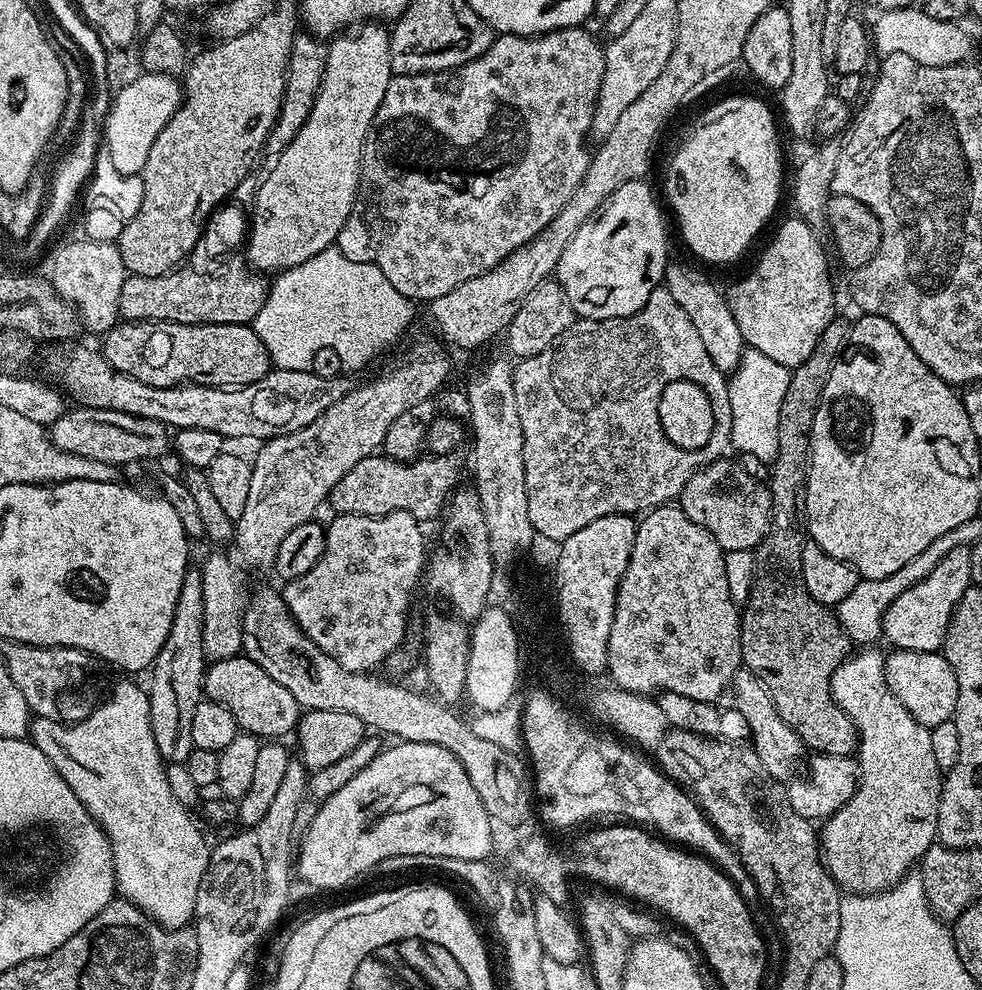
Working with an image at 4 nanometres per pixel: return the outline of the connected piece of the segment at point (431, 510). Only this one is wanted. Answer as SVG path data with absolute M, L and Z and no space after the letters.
M377 454L363 459L337 482L329 492L333 513L343 516L380 517L394 512L410 513L421 522L443 513L449 496L459 485L459 455L424 456L414 461L390 460Z

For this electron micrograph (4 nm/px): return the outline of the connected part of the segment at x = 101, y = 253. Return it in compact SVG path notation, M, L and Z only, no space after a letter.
M72 240L64 244L52 256L50 279L54 290L63 300L76 305L81 325L97 334L108 332L121 319L118 294L126 275L122 254L115 243L107 240Z

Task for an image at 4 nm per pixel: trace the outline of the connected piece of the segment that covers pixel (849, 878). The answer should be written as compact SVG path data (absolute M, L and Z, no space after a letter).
M860 650L834 670L832 697L834 702L854 722L858 733L858 787L856 793L827 820L818 832L820 855L824 868L845 893L871 894L892 887L923 860L926 850L937 839L938 802L942 787L942 770L934 762L930 730L919 724L894 698L884 673L881 653Z

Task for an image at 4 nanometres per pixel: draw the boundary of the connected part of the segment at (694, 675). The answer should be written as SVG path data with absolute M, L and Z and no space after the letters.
M661 506L652 509L637 523L634 534L634 546L630 550L630 558L626 566L626 574L622 574L620 585L616 591L614 606L614 626L610 626L610 646L608 647L607 675L612 675L611 683L627 692L641 694L659 694L673 692L694 700L719 701L719 696L725 695L726 689L732 683L732 675L742 667L740 659L740 617L738 605L732 601L730 586L726 586L725 551L718 546L716 539L698 522L690 522L679 506Z

